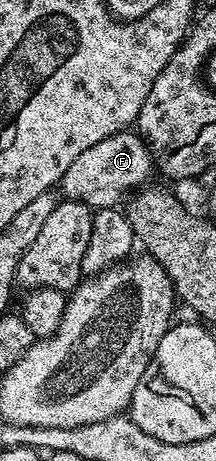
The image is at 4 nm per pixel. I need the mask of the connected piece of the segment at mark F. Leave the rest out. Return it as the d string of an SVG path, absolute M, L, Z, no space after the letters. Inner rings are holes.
M128 129L93 145L93 149L85 149L85 153L65 169L57 187L63 190L64 200L98 209L116 206L120 202L118 194L121 191L146 184L151 179L150 175L153 175L153 164L147 146L134 130Z

